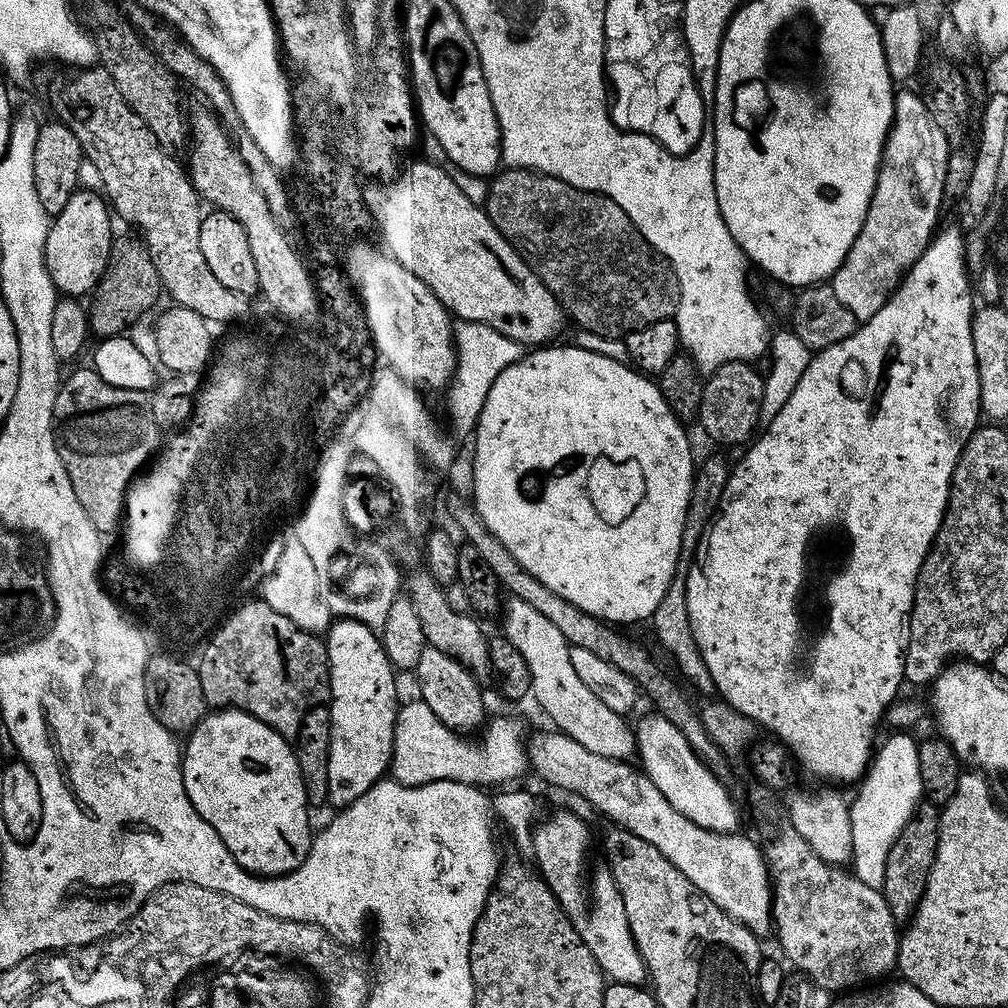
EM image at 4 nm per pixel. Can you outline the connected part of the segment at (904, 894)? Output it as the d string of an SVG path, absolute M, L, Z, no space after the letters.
M927 802L917 804L916 813L906 822L906 826L900 831L900 837L894 842L886 858L886 874L882 891L892 911L892 917L898 922L907 921L913 915L914 906L924 897L928 871L932 868L936 857L940 813L941 809L935 804Z

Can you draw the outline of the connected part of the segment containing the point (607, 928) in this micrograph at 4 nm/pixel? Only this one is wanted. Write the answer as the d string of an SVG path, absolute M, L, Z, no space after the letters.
M556 812L545 824L539 824L535 825L530 836L532 852L540 863L539 875L556 896L560 911L568 915L584 945L590 954L594 954L600 971L609 981L643 985L646 973L642 954L638 954L638 946L630 934L626 906L622 906L622 894L607 867L601 866L592 876L593 904L588 908L584 901L584 855L588 852L588 828L583 818L572 812Z

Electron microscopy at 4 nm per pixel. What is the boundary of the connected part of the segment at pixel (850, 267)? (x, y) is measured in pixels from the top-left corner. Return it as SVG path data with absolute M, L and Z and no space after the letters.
M896 92L892 128L880 156L880 175L876 192L870 198L862 230L854 246L846 254L842 266L830 283L842 306L854 314L858 322L874 318L892 297L913 259L923 254L937 231L940 203L945 203L944 169L950 153L946 134L938 128L924 105L921 95Z

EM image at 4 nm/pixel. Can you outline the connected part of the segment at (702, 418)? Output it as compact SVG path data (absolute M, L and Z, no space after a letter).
M747 360L726 362L703 381L698 424L704 427L705 434L716 444L747 445L757 431L756 424L761 423L763 393L764 376L761 369L759 372Z

